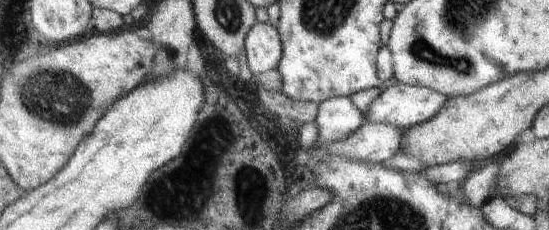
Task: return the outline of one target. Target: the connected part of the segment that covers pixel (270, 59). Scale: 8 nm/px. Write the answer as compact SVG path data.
M259 23L248 36L246 55L253 75L278 69L284 61L284 41L273 23Z

